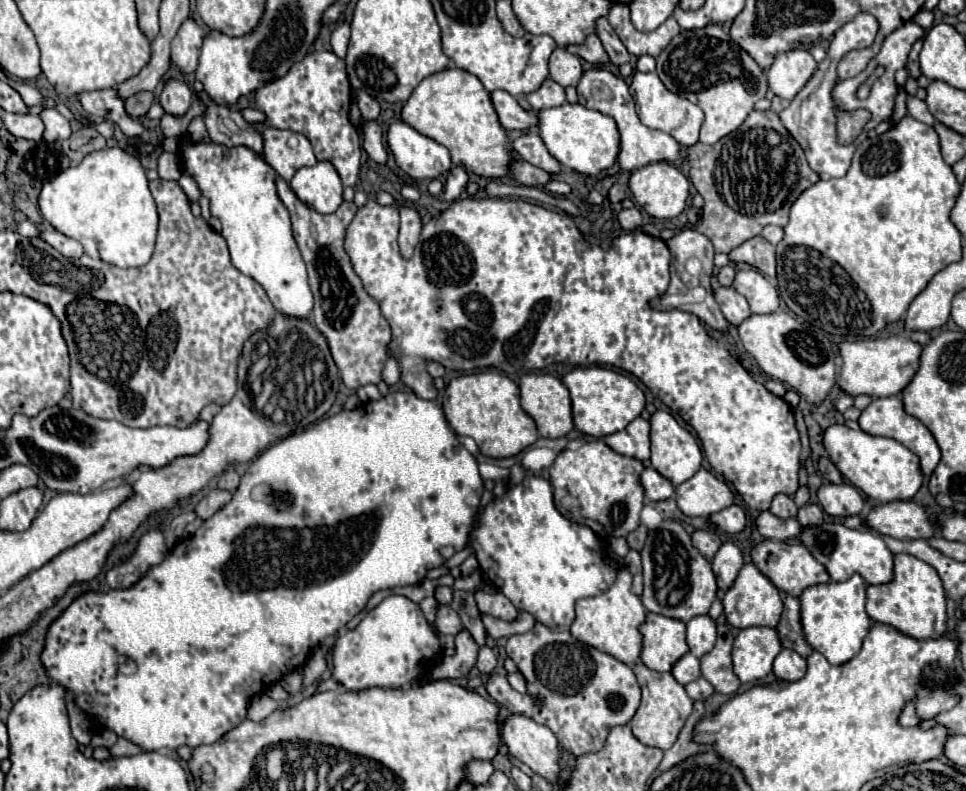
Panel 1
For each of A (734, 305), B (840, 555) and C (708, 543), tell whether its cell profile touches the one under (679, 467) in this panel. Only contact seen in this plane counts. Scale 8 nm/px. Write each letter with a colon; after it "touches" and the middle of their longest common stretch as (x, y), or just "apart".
A: apart
B: apart
C: apart

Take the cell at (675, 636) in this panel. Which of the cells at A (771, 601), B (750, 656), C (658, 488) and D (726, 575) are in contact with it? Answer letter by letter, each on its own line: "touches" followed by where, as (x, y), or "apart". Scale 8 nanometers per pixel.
A: apart
B: apart
C: apart
D: apart

